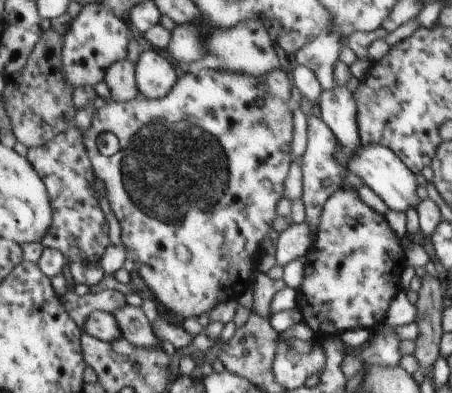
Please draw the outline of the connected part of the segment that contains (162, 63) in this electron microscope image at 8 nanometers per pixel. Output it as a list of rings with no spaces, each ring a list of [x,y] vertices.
[[[157,50],[143,51],[136,64],[136,79],[143,96],[150,99],[165,98],[178,82],[175,66]]]

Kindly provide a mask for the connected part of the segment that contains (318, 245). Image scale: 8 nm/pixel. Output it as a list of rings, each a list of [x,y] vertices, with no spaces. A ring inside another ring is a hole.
[[[341,188],[331,195],[331,198],[325,203],[321,224],[314,243],[306,254],[308,261],[306,262],[303,286],[301,286],[298,292],[298,307],[302,310],[305,322],[309,323],[311,328],[318,332],[320,339],[335,335],[341,336],[341,334],[350,331],[351,329],[367,329],[372,331],[377,324],[383,322],[383,316],[386,316],[385,310],[389,310],[391,298],[399,292],[399,272],[401,272],[401,268],[405,266],[406,256],[403,256],[403,250],[401,250],[401,246],[399,246],[399,242],[397,242],[393,230],[389,230],[387,222],[381,218],[380,214],[375,214],[373,210],[369,210],[369,208],[359,200],[359,196],[355,194],[355,191],[356,190],[352,188]]]

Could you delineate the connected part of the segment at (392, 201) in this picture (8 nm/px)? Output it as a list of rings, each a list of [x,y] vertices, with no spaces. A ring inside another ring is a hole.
[[[361,145],[356,153],[348,156],[347,170],[359,176],[382,201],[389,211],[405,213],[417,204],[415,175],[403,164],[402,159],[391,149],[379,145]]]

